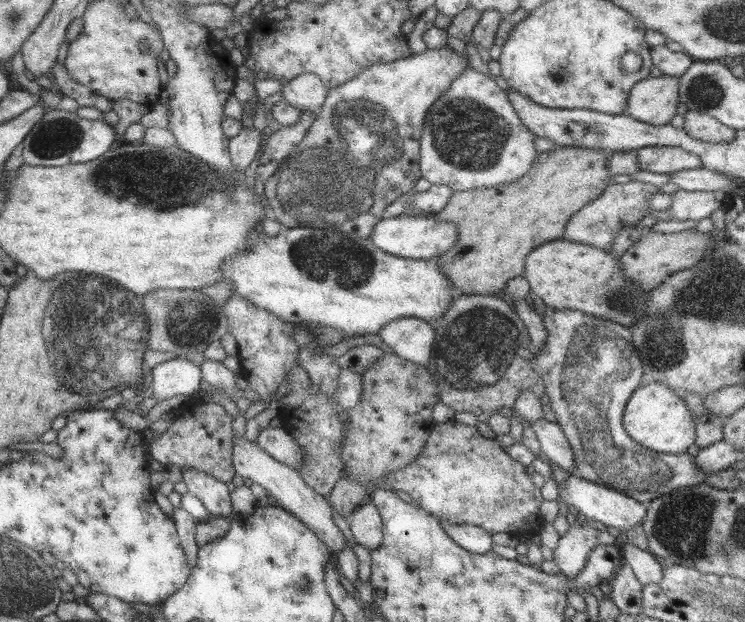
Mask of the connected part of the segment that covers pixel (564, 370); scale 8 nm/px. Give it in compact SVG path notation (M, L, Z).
M549 306L543 310L541 321L543 329L547 330L547 340L543 342L541 350L533 354L531 369L541 377L543 392L549 399L548 405L555 413L555 423L559 425L571 446L575 459L575 468L571 474L619 491L642 504L670 493L671 490L703 483L706 474L697 469L691 455L664 454L648 450L634 442L624 431L624 406L631 393L644 381L641 360L633 348L630 329L612 320L593 317L577 310L556 310Z

